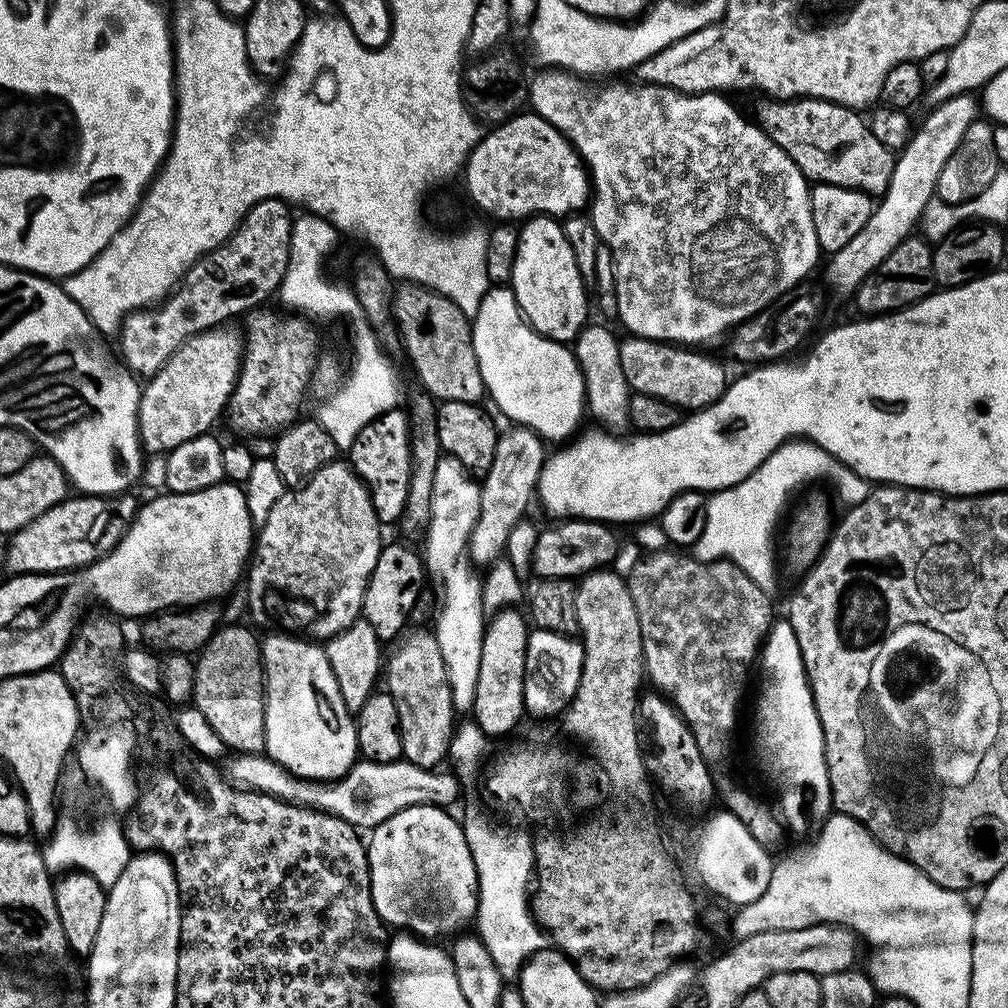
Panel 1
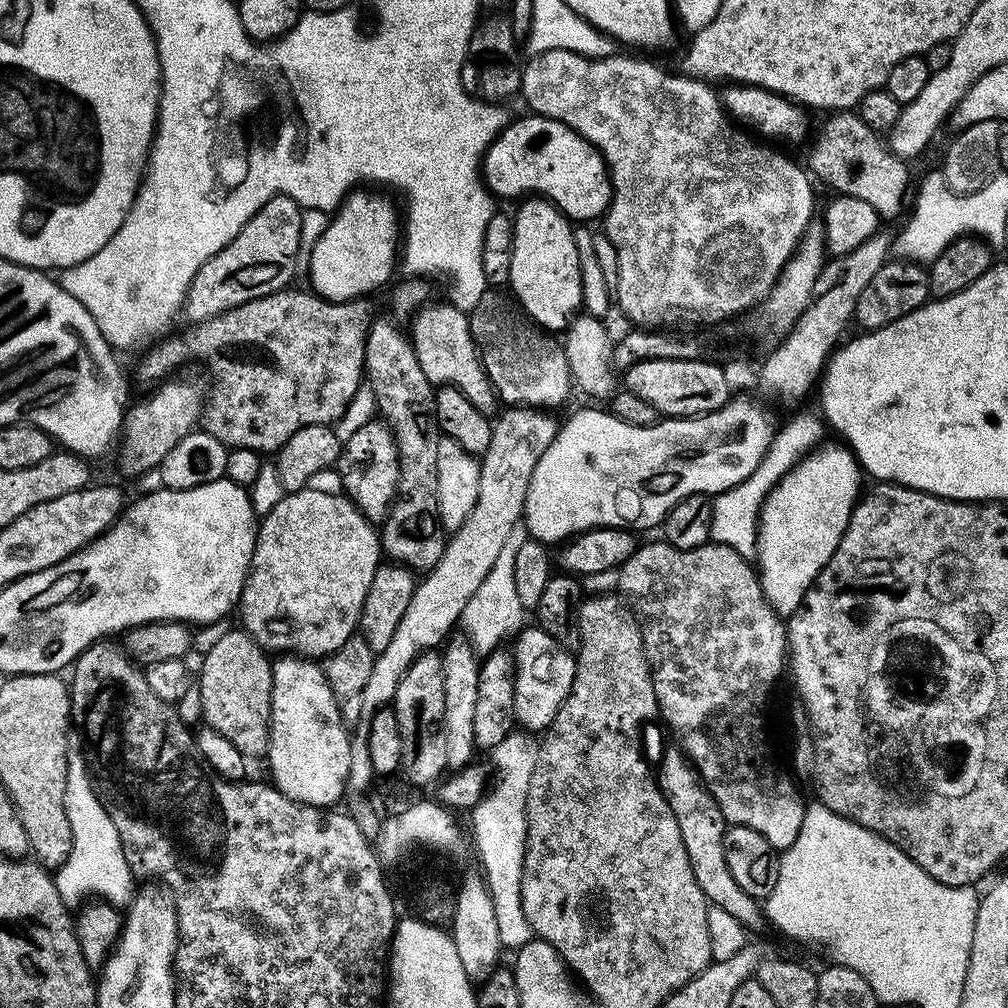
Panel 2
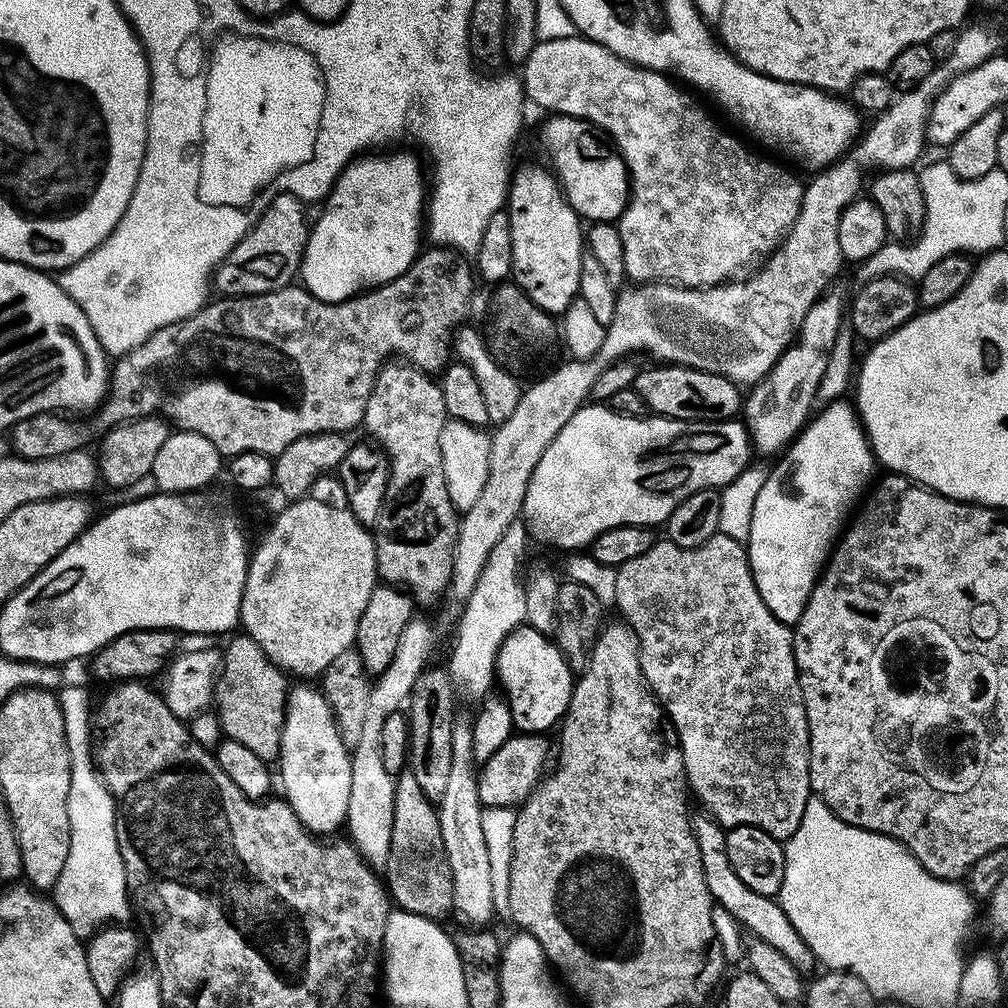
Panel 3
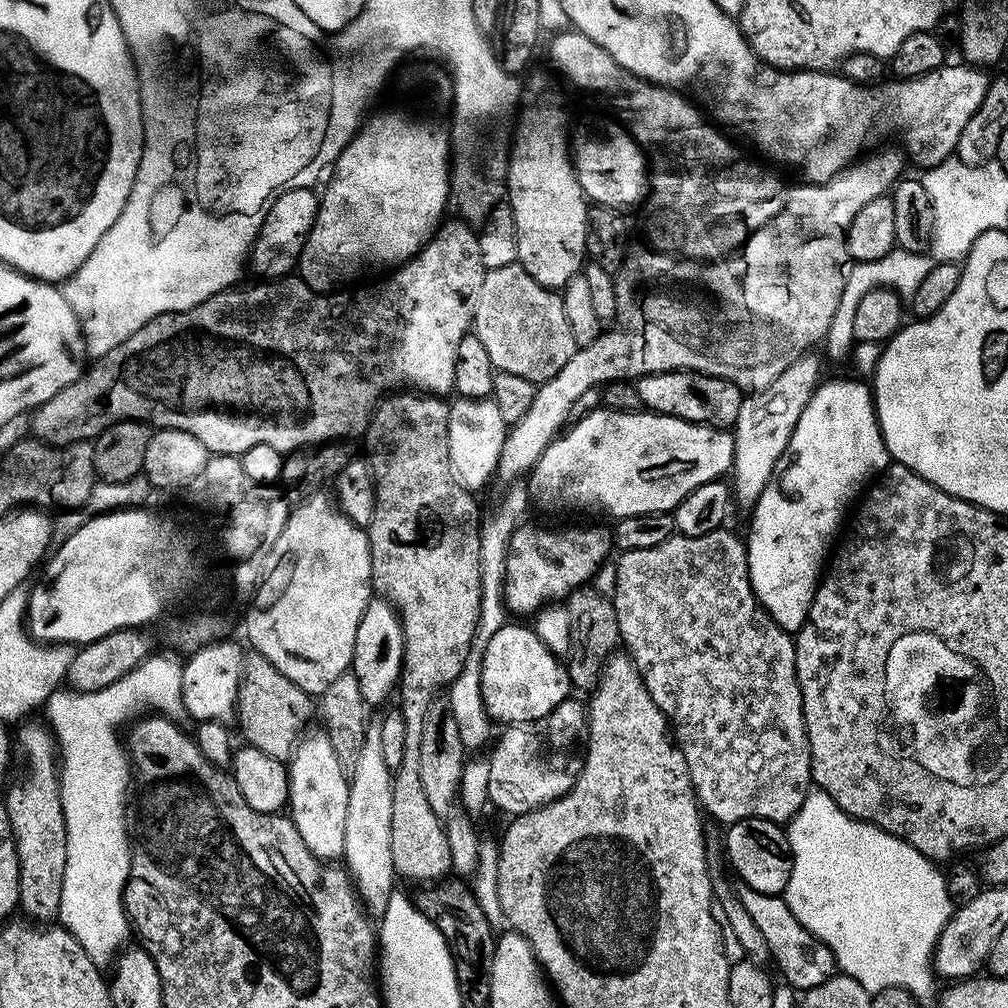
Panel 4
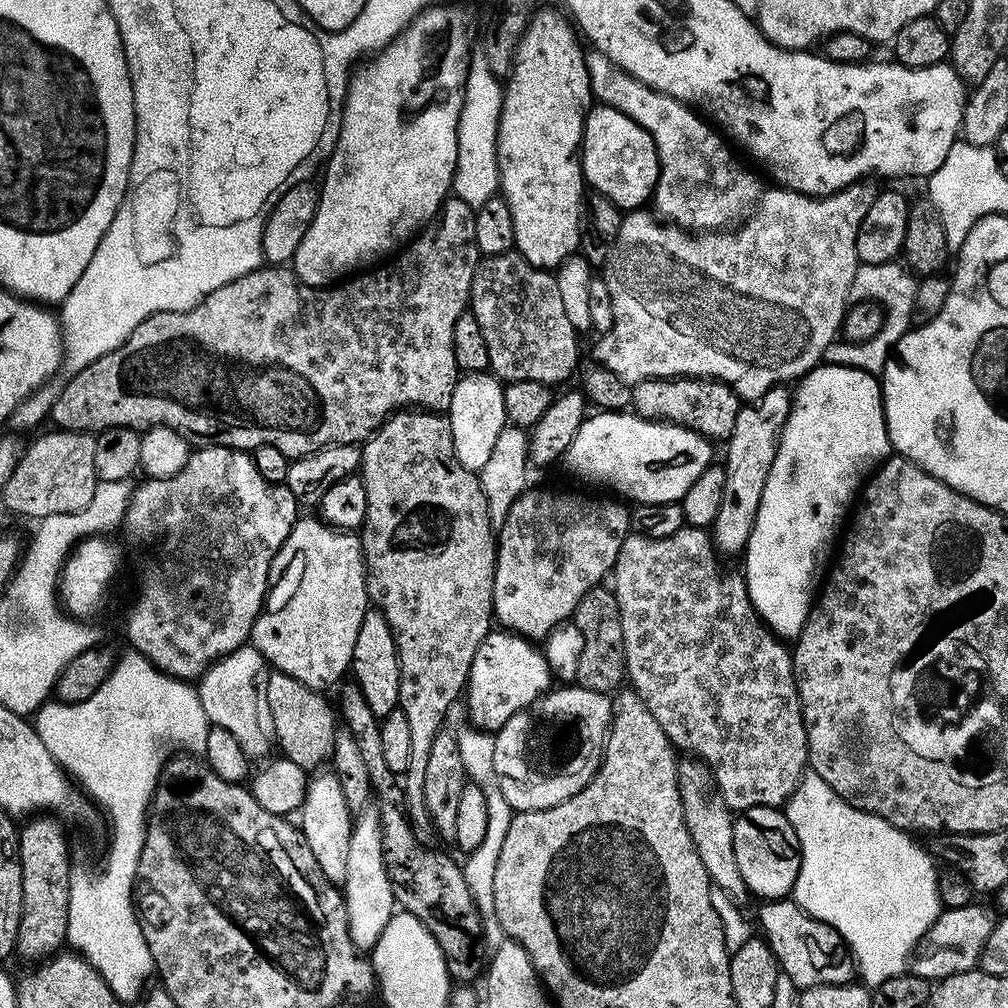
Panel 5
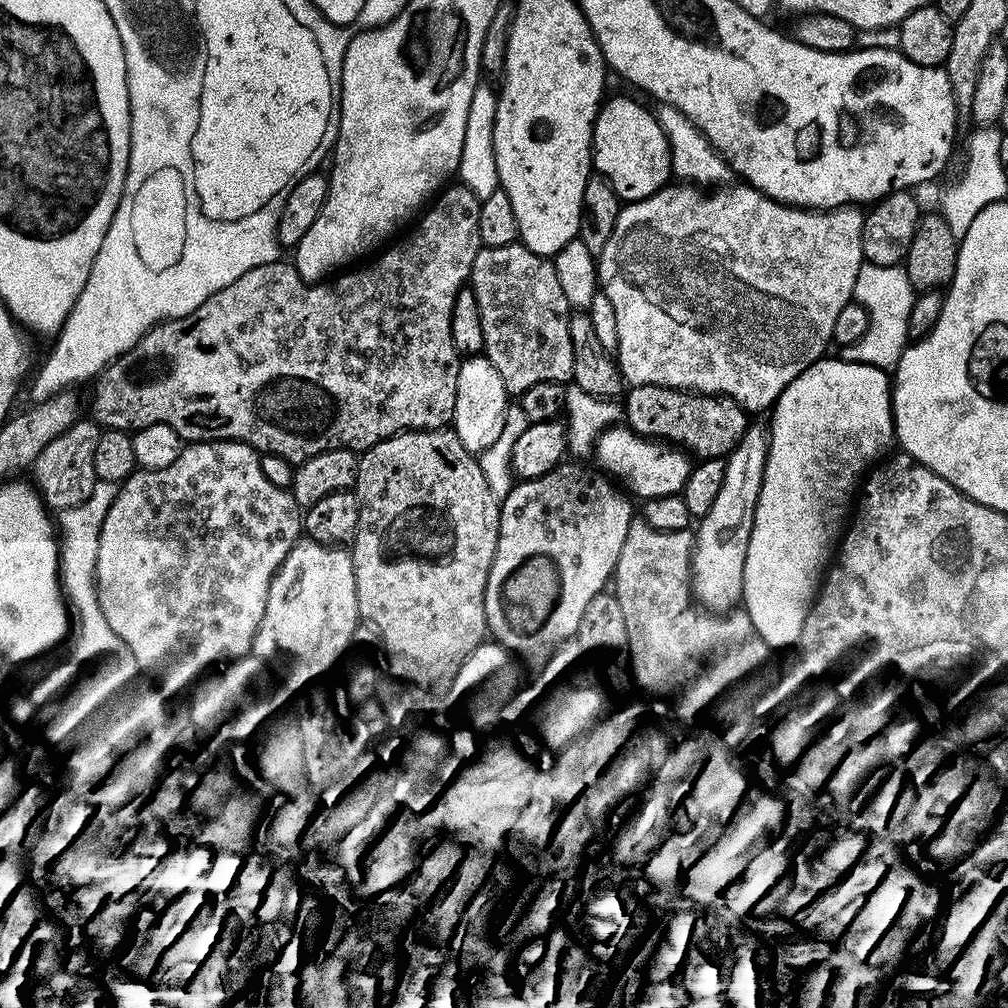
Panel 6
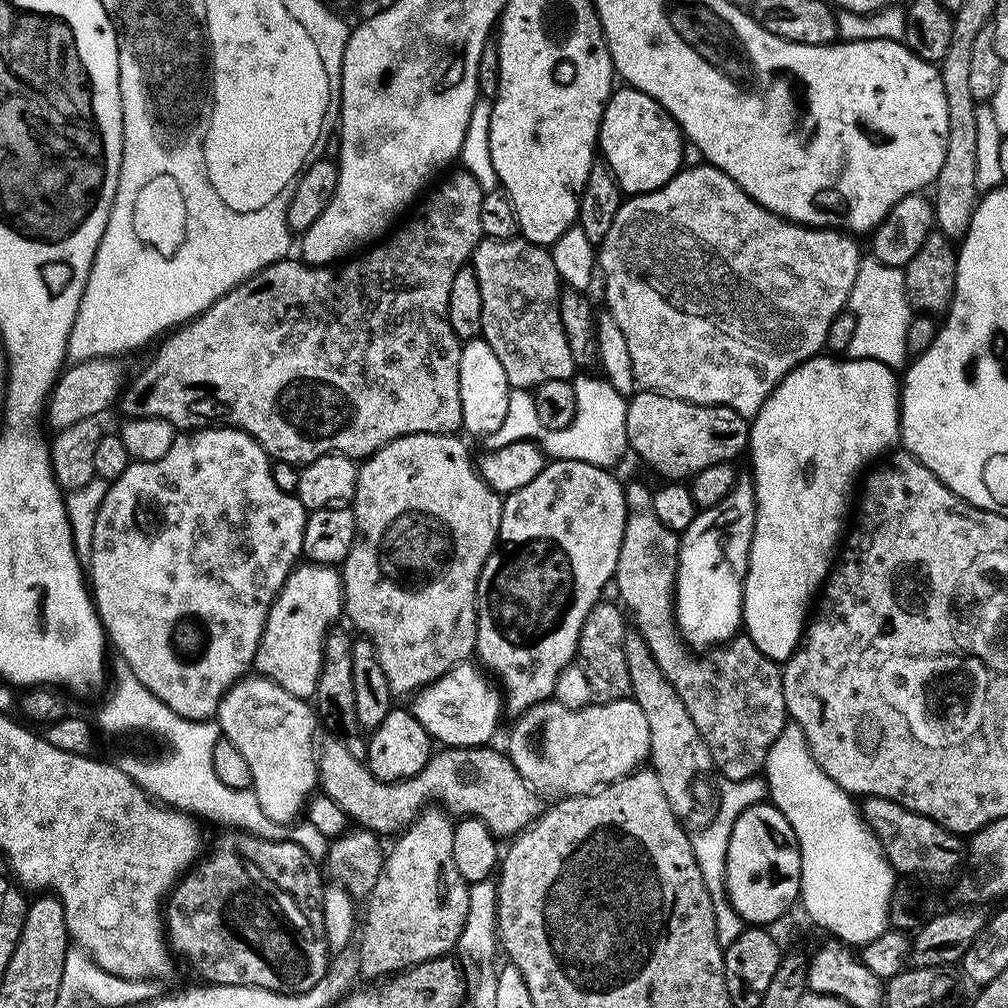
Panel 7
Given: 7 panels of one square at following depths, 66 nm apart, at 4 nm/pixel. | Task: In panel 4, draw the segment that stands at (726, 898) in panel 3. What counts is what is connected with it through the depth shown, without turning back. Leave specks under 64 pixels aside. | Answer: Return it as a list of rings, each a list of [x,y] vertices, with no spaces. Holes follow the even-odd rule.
[[[745,883],[739,885],[738,891],[742,906],[746,906],[746,911],[750,918],[754,918],[762,938],[766,938],[771,963],[776,963],[777,970],[784,975],[782,980],[785,985],[795,990],[807,990],[837,975],[834,954],[819,938],[810,934],[810,930],[800,925],[798,918],[794,918],[794,914],[788,909],[783,895],[768,896]]]

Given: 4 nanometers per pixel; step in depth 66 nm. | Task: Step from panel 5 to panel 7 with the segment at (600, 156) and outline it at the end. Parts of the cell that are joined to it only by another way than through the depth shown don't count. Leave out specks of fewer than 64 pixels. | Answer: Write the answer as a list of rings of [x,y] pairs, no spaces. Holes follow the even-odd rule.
[[[627,86],[617,87],[609,96],[608,104],[604,107],[604,117],[600,119],[598,152],[603,163],[612,169],[612,174],[619,183],[621,193],[653,192],[666,182],[670,182],[670,178],[681,171],[680,159],[684,156],[684,148],[686,149],[686,144],[682,139],[679,124],[672,119],[668,112],[664,111],[663,106],[654,98],[650,98],[644,92],[639,92],[636,88]]]

